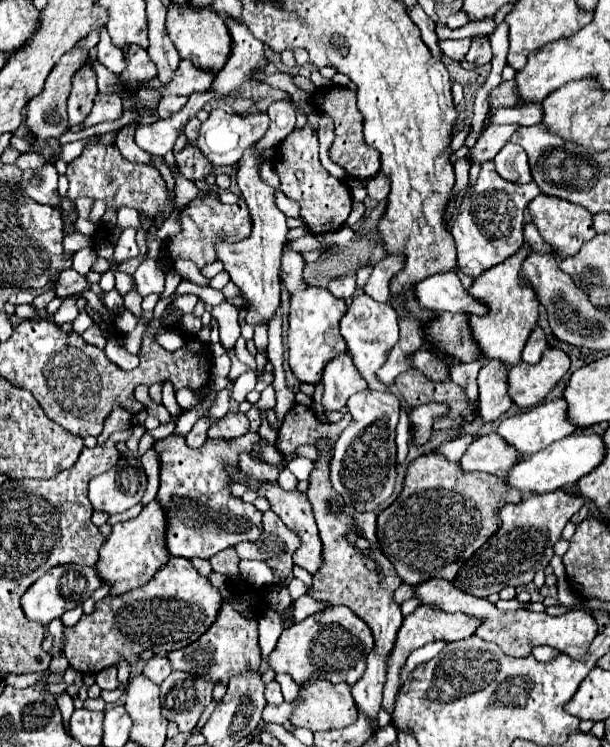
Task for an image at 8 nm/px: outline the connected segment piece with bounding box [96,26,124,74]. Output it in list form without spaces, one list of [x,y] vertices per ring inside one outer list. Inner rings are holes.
[[[106,26],[100,28],[100,42],[96,46],[96,54],[98,54],[98,60],[114,74],[120,74],[124,70],[124,58],[122,58],[122,50],[116,48],[112,42],[110,42],[110,36],[108,36],[108,30]]]

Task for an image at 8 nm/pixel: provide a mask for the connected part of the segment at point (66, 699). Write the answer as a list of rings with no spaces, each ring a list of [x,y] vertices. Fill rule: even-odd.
[[[64,692],[64,694],[56,694],[56,702],[58,702],[58,706],[60,706],[60,712],[62,712],[62,718],[64,718],[66,730],[68,730],[68,720],[70,720],[70,716],[72,716],[72,712],[74,712],[72,698],[70,698],[68,692]]]

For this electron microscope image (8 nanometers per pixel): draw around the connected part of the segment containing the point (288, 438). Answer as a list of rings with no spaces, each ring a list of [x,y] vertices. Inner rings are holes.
[[[294,404],[288,410],[288,414],[284,416],[284,422],[278,430],[276,448],[284,456],[284,460],[288,460],[288,462],[298,456],[296,448],[302,446],[302,444],[316,446],[318,440],[330,440],[330,450],[332,450],[338,436],[342,434],[342,430],[348,424],[350,424],[350,414],[348,412],[342,416],[340,422],[330,424],[330,422],[318,420],[316,412],[310,406]]]

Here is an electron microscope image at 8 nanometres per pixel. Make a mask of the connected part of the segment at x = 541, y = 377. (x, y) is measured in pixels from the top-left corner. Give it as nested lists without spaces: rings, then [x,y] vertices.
[[[548,348],[538,364],[520,362],[508,370],[508,394],[518,408],[536,406],[566,374],[570,358],[558,350]]]

